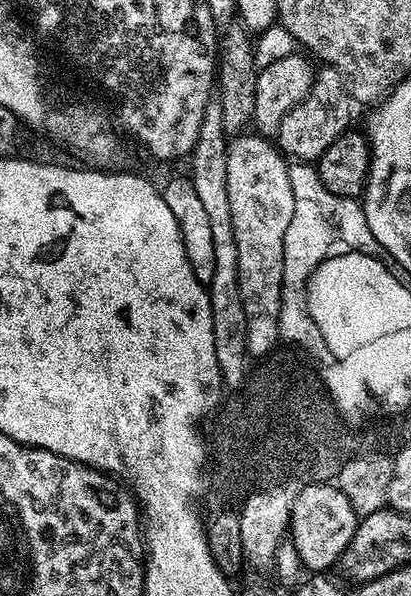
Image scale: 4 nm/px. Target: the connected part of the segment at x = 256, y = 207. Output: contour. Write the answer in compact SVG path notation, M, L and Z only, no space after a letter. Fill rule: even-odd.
M259 135L248 136L237 136L229 144L226 159L226 191L230 195L230 219L234 223L234 243L238 243L238 279L242 307L246 307L246 347L253 358L261 359L268 356L269 346L278 331L275 322L282 307L284 240L286 227L290 227L290 218L294 216L294 191L290 191L289 162L285 154L271 140Z

